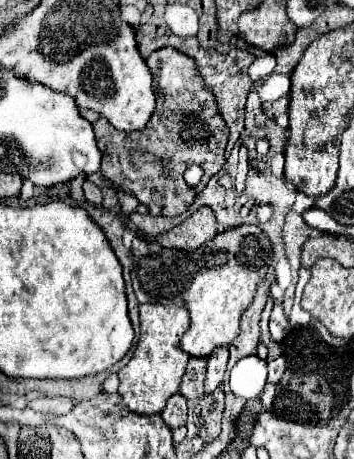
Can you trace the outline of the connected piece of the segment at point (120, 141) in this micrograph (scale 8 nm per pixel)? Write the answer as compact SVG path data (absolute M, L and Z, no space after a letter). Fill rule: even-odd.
M167 46L155 50L147 58L147 66L153 74L153 92L157 96L157 108L149 124L129 134L113 130L103 116L93 124L95 140L103 154L101 176L107 186L133 194L149 208L149 214L177 216L193 204L209 178L223 168L229 128L219 114L213 92L201 80L195 60ZM191 164L203 168L203 178L197 186L189 186L183 180L183 172Z

